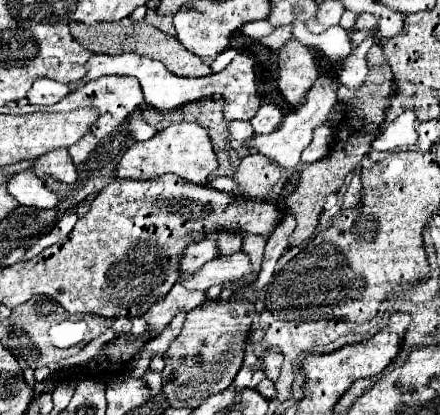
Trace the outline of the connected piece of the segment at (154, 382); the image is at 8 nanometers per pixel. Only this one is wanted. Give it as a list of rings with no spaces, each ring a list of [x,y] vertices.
[[[147,369],[143,375],[143,381],[151,387],[151,395],[157,395],[161,391],[161,371]]]

